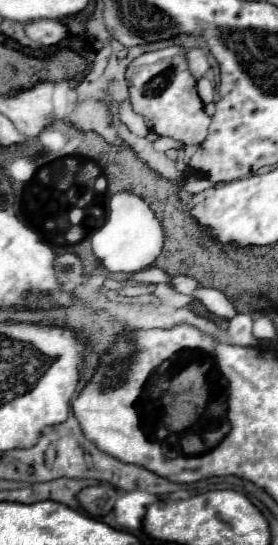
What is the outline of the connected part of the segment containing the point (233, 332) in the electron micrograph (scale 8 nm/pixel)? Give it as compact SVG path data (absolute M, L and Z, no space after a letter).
M237 313L229 321L229 329L227 329L231 343L233 345L261 345L261 341L257 341L251 335L251 325L253 325L253 317L249 313Z

